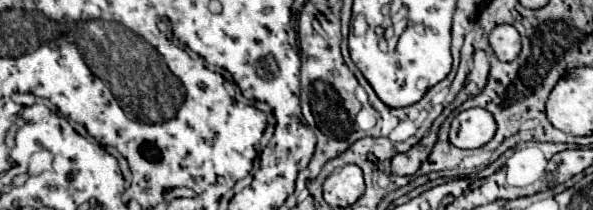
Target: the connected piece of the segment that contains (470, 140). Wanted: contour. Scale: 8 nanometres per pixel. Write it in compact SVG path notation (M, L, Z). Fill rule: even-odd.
M469 108L453 118L449 142L457 148L479 148L493 138L495 130L495 120L485 108Z

